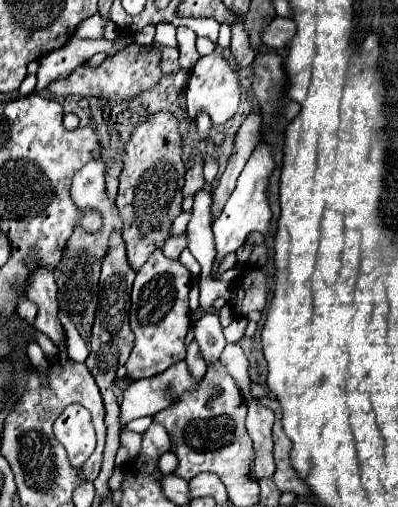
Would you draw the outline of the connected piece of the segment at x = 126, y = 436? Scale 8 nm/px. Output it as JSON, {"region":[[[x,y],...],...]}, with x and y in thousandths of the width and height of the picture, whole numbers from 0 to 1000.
{"region":[[[307,846],[307,858],[302,858],[302,862],[307,862],[307,866],[302,866],[302,878],[317,882],[322,893],[327,893],[327,905],[337,905],[337,901],[347,897],[347,890],[352,890],[357,858],[352,858],[352,854],[332,854],[332,850],[322,850],[322,846]]]}

